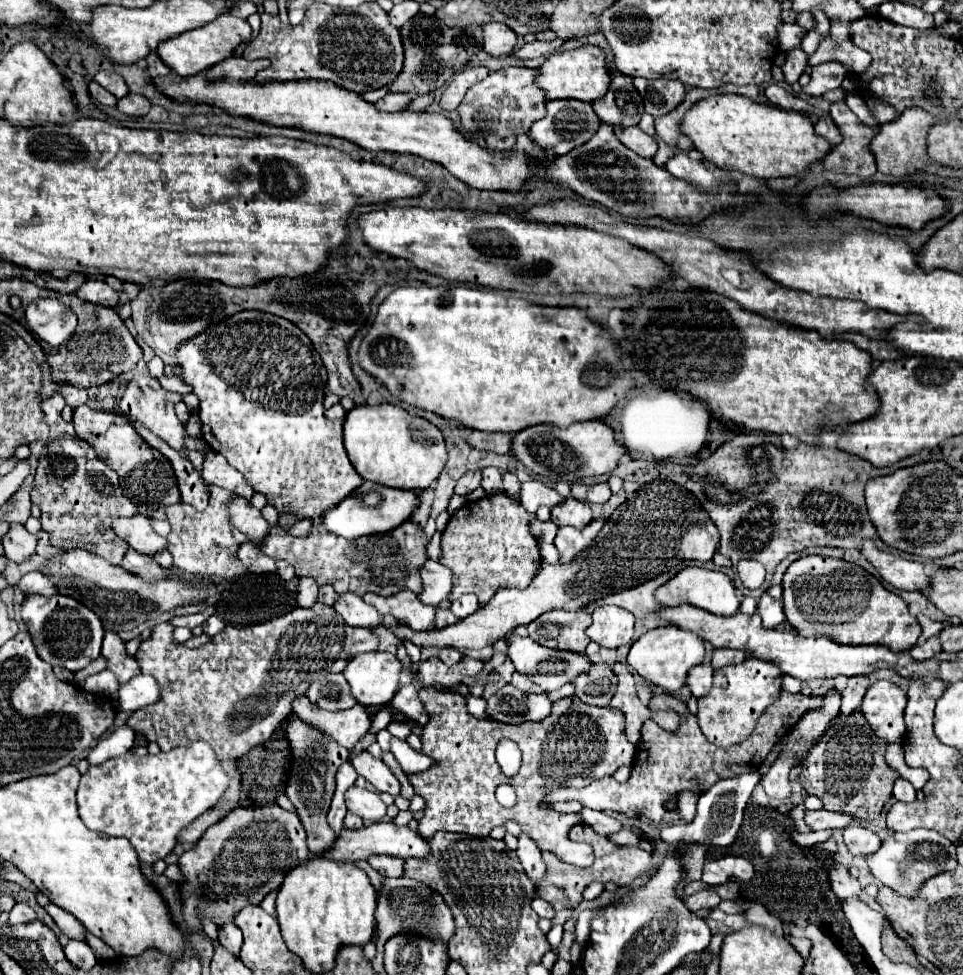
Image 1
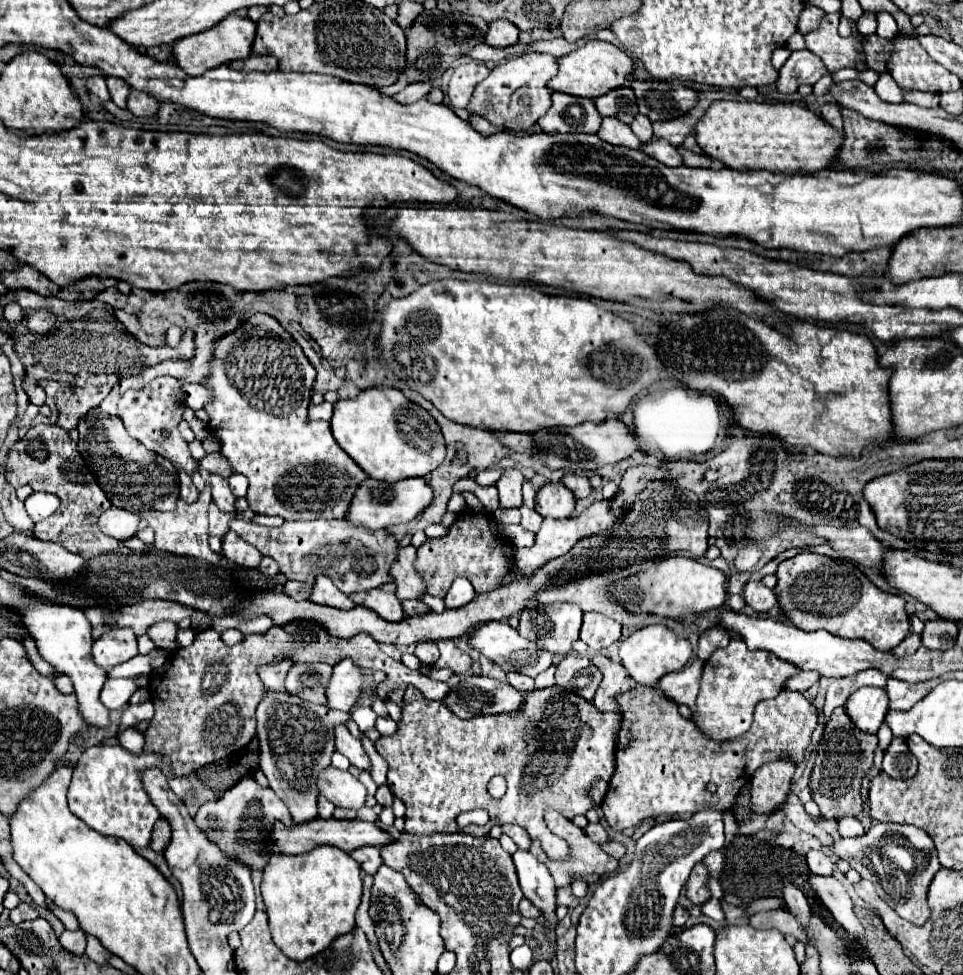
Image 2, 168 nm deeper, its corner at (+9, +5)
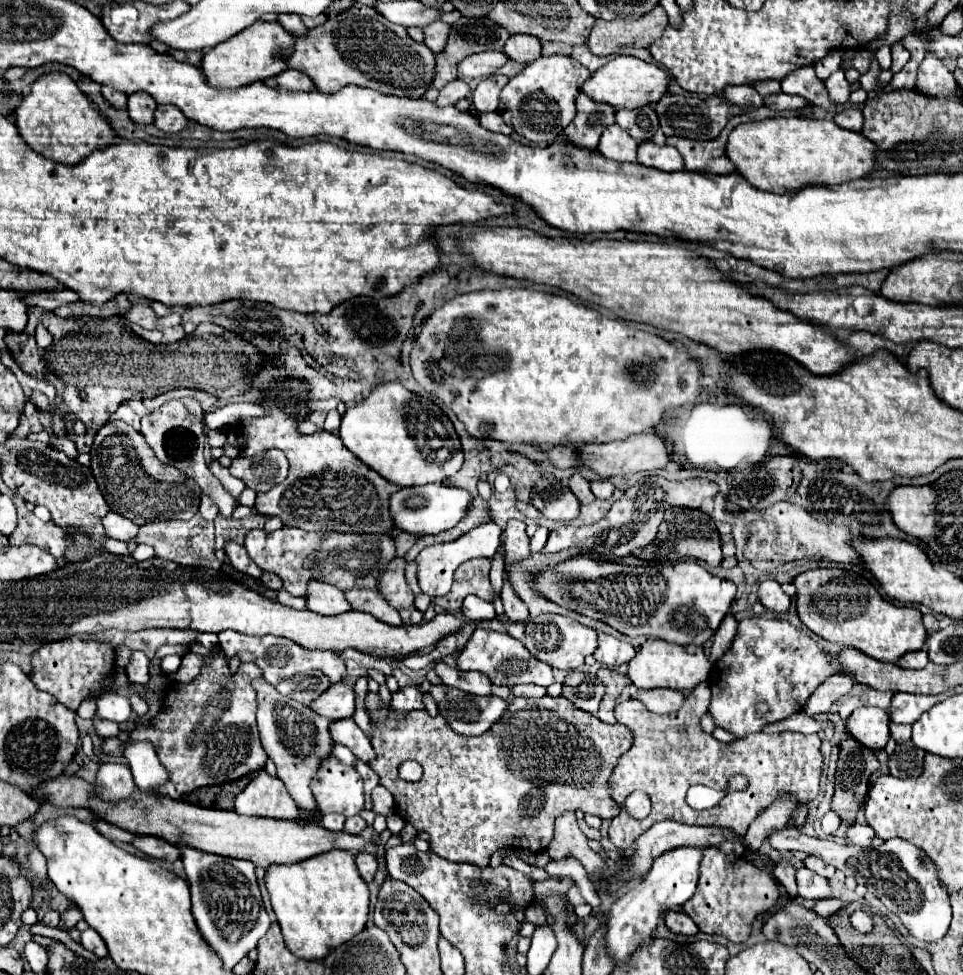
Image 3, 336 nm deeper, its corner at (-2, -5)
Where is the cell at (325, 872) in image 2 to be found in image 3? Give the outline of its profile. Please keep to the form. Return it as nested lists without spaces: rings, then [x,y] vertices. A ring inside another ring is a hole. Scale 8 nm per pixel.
[[[329,851],[305,863],[277,865],[265,871],[271,907],[283,929],[285,945],[301,959],[323,959],[331,949],[347,943],[365,929],[369,889],[357,875],[351,851]]]

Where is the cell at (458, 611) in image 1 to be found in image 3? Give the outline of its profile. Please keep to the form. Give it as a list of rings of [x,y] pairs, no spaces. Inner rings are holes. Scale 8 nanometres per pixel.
[[[473,595],[465,597],[461,611],[463,611],[463,617],[469,621],[491,621],[491,619],[495,619],[493,603],[477,599]]]

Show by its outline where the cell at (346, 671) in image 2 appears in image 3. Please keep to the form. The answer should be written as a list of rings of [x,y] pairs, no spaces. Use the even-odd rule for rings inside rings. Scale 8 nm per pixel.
[[[337,683],[331,685],[325,693],[321,693],[311,705],[311,711],[317,711],[317,715],[323,715],[327,719],[345,719],[353,715],[353,687]]]

